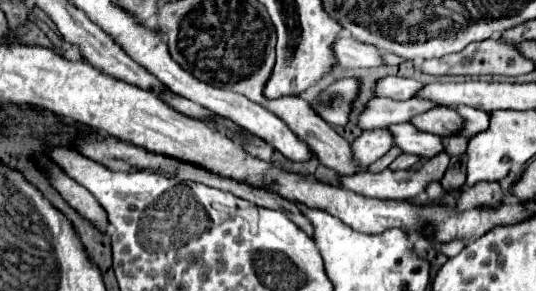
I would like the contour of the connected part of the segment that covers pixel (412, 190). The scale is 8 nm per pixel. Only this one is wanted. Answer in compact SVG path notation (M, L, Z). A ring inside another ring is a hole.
M442 153L434 159L424 161L420 169L406 171L382 171L382 173L366 173L366 175L348 175L342 177L340 185L346 189L354 189L360 195L376 197L376 199L414 199L426 191L432 181L440 181L448 169L450 155Z

